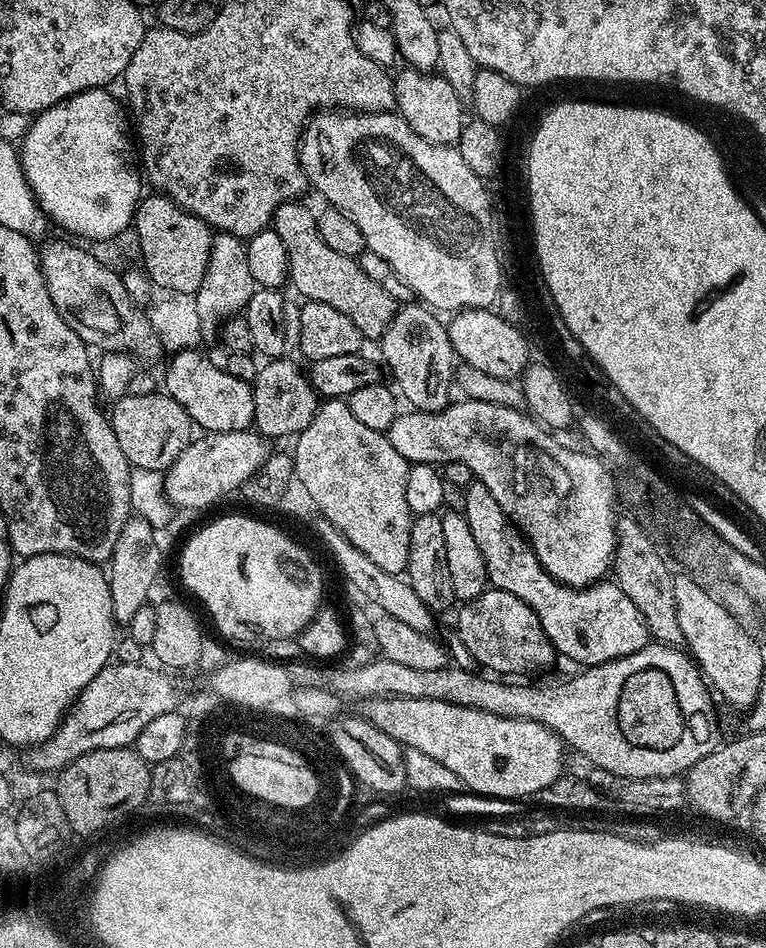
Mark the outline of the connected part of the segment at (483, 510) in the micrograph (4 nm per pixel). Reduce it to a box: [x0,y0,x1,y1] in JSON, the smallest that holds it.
[462,479,650,666]

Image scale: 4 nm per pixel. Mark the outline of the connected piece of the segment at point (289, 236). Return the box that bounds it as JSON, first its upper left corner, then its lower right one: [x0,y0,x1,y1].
[271,202,398,341]

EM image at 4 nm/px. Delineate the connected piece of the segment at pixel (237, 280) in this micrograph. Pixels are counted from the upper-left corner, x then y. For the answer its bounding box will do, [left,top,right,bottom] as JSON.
[194,232,256,339]

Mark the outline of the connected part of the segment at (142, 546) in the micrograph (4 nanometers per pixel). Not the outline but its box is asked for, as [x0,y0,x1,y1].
[106,518,162,626]

